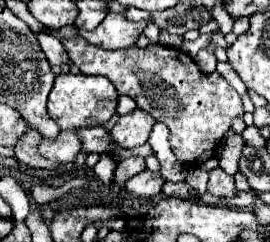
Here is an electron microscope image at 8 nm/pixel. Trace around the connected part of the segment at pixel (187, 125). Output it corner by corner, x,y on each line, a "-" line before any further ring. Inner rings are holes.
83,37
63,39
63,47
69,53
69,57
73,59
73,63
81,69
83,75
103,75
103,77
107,77
121,95
129,95
131,99
137,101
137,105
141,109
151,113
157,121
165,123
169,127
169,133
171,133
171,149
181,163
201,165
209,157
213,157
217,147
219,147
219,141
223,139
223,135
231,127
233,119
237,115
243,115
243,103
241,103
239,93
219,73
203,75
199,71
197,63
187,53
183,53
181,49
173,49
173,47
167,49
163,45
151,45
147,49
131,47
131,49
111,51
111,49
91,45

